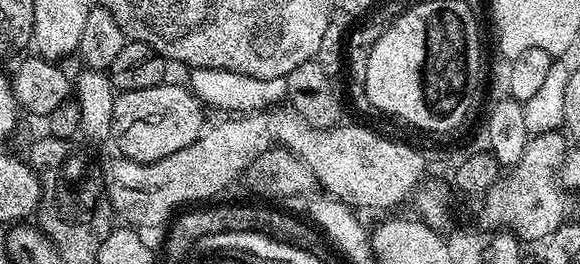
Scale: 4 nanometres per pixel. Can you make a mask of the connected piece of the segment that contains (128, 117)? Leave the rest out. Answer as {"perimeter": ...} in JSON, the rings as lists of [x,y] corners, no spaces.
{"perimeter":[[[162,82],[146,90],[118,93],[113,101],[110,135],[115,138],[116,151],[139,160],[173,154],[198,139],[205,128],[204,103],[186,85]]]}

